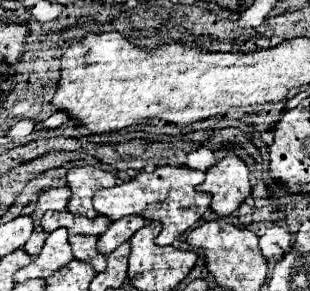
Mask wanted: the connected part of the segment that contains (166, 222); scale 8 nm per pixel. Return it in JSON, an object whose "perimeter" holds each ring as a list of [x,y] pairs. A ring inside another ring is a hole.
{"perimeter":[[[157,166],[153,172],[141,170],[129,182],[121,182],[113,188],[97,190],[93,196],[93,206],[99,214],[119,220],[127,214],[139,214],[147,220],[157,220],[163,224],[161,234],[155,238],[155,244],[169,246],[175,238],[179,238],[185,230],[193,228],[197,220],[201,220],[203,212],[211,204],[211,196],[207,192],[197,192],[197,184],[203,184],[205,172],[193,170],[189,166]]]}

